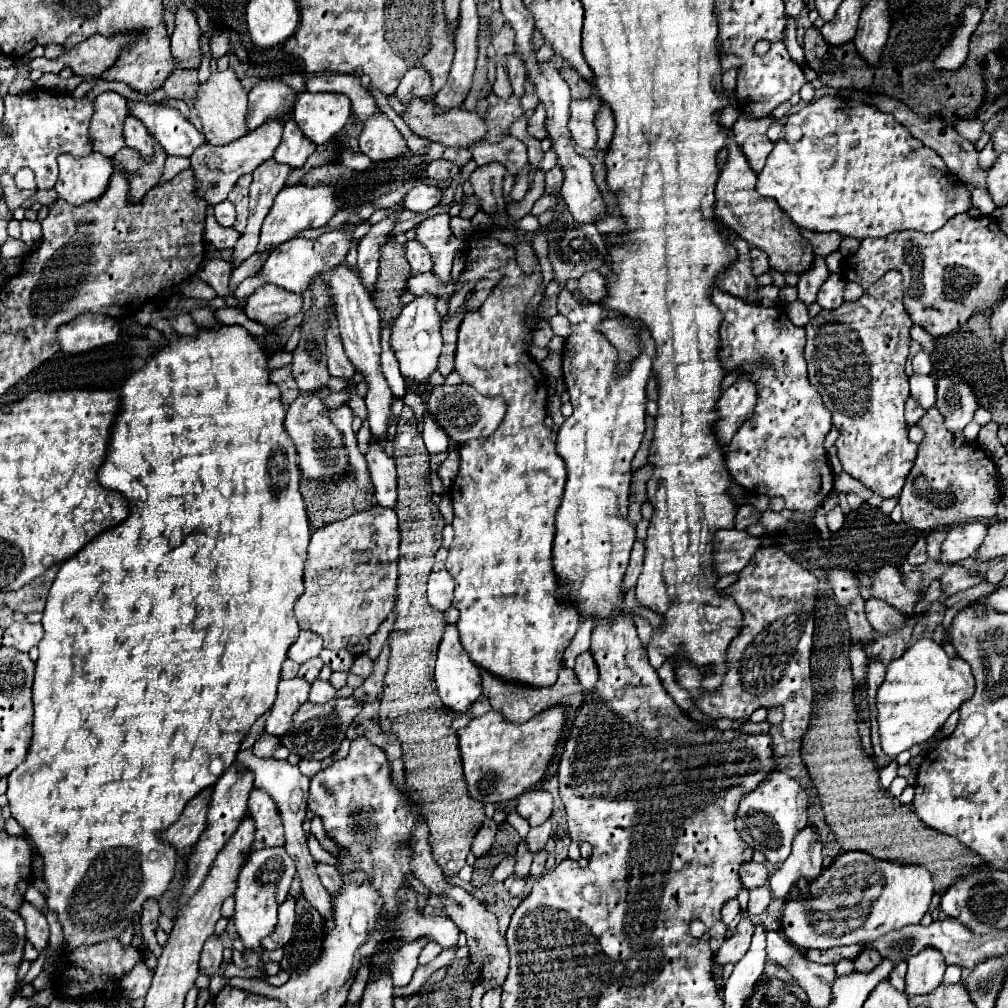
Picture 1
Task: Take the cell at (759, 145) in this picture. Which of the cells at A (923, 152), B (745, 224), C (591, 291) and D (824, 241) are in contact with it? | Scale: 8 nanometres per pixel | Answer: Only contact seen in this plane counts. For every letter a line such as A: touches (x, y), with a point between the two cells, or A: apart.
A: touches (766, 158)
B: touches (748, 161)
C: apart
D: apart

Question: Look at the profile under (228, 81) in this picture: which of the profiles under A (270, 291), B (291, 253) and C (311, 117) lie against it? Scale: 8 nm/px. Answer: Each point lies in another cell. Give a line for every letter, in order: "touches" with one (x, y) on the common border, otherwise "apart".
A: apart
B: apart
C: apart

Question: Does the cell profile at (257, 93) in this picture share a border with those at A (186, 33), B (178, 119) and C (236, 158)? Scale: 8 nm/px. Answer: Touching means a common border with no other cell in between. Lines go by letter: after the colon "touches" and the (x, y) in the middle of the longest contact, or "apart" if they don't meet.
A: apart
B: apart
C: touches (259, 125)

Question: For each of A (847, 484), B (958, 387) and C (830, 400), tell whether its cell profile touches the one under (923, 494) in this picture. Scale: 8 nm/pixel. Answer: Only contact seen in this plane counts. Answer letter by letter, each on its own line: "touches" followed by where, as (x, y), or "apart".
A: apart
B: touches (943, 421)
C: touches (909, 471)

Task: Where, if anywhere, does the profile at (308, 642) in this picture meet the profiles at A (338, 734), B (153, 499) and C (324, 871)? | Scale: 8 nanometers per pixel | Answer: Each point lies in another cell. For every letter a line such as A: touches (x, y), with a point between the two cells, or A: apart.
A: apart
B: touches (291, 643)
C: apart

